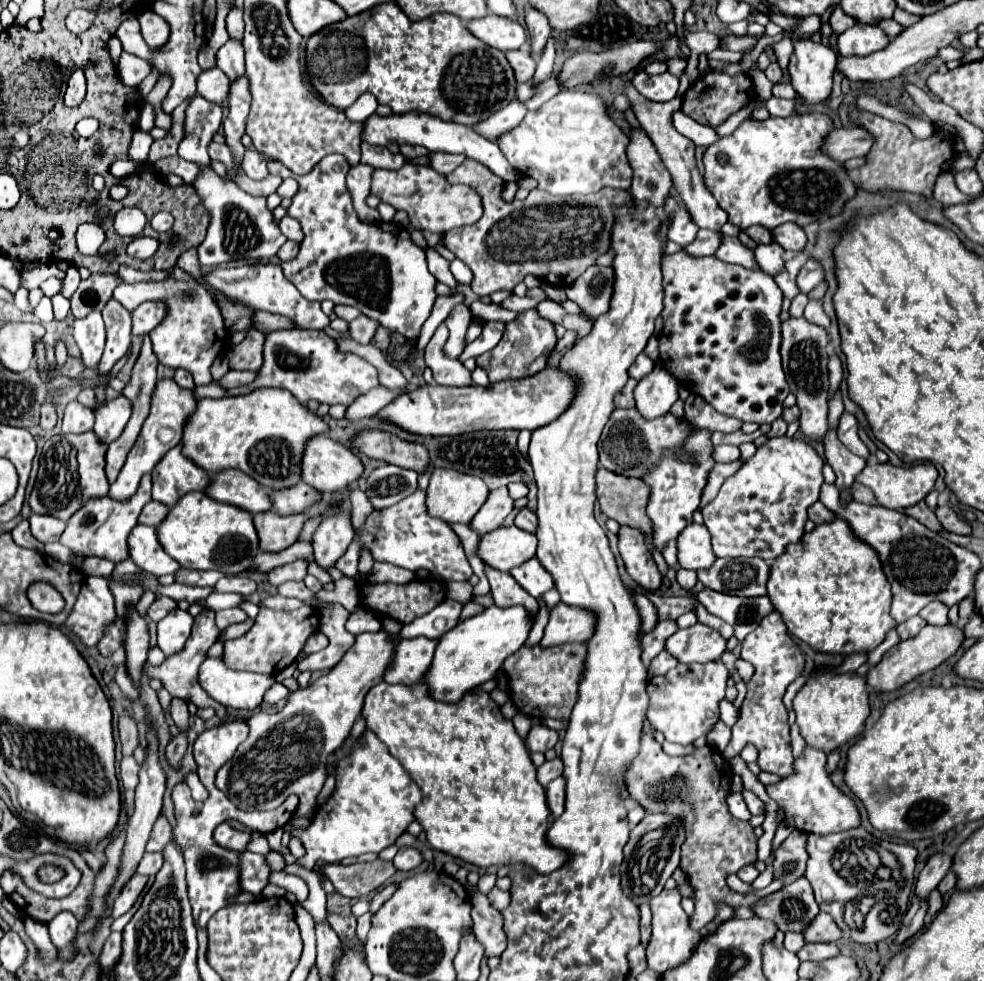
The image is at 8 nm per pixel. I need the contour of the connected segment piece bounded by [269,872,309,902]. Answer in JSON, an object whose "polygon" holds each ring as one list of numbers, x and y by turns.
{"polygon":[[271,872,269,882,285,888,287,892,293,892,297,896,297,902,303,902,309,894,305,880,301,880,299,876,291,876,291,874,285,874,285,872]]}

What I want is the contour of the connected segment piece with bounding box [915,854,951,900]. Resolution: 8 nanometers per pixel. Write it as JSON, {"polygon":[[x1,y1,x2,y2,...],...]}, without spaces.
{"polygon":[[935,854,929,858,925,868,921,870,917,884,915,884,915,894,923,896,923,900,929,900,929,894,937,888,937,884,945,878,951,866,951,856,949,854]]}

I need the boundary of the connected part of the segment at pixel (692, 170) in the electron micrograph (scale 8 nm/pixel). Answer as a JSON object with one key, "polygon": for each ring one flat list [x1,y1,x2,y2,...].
{"polygon":[[627,86,625,88,625,94,629,96,629,100,633,102,633,112,637,116,637,120,641,122,643,130,647,132,647,136,651,136,663,164,667,166,667,170,671,172,673,176,673,184,675,184,675,190,679,192,681,200,685,202,687,206,687,212,691,214,691,220,699,226,699,228,707,228,707,230,721,230,721,226,727,222,727,212,723,212,717,204,715,204,715,198,711,196,711,192,705,188,703,184,703,178,695,166,695,144,681,136,673,122,671,122,671,116,673,112,677,112,681,108,681,100,675,98,671,102,653,102,653,100,647,100,643,98,633,86]]}

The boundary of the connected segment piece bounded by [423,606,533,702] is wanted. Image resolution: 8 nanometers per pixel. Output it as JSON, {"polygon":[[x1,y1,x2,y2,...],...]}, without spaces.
{"polygon":[[489,606,483,614,459,622,453,630,439,638,431,668,423,676,423,682,427,684,427,694,433,700,453,698,453,702,459,702,465,692,495,676,503,660,523,646,531,626,533,616,529,616,521,606,511,606,505,610]]}

